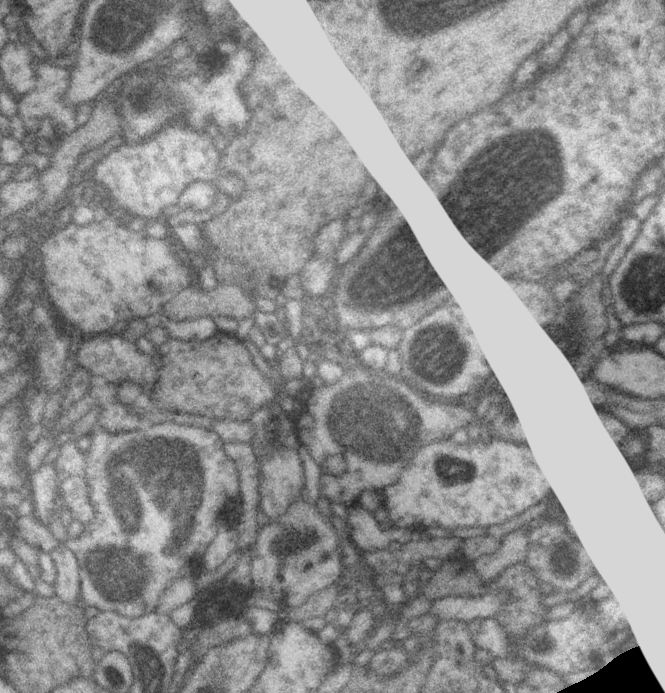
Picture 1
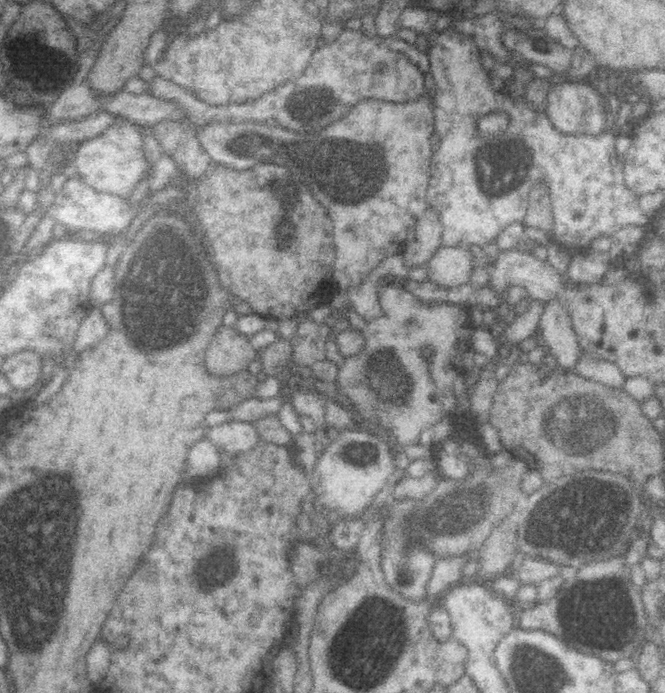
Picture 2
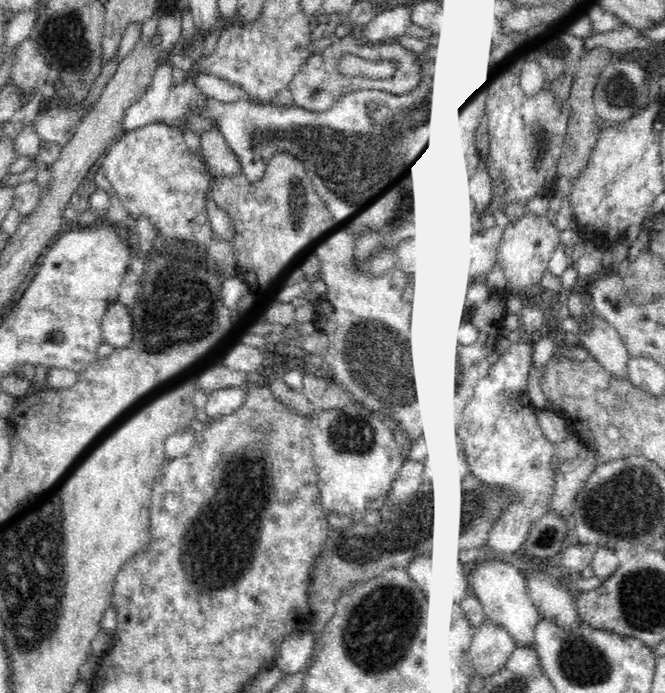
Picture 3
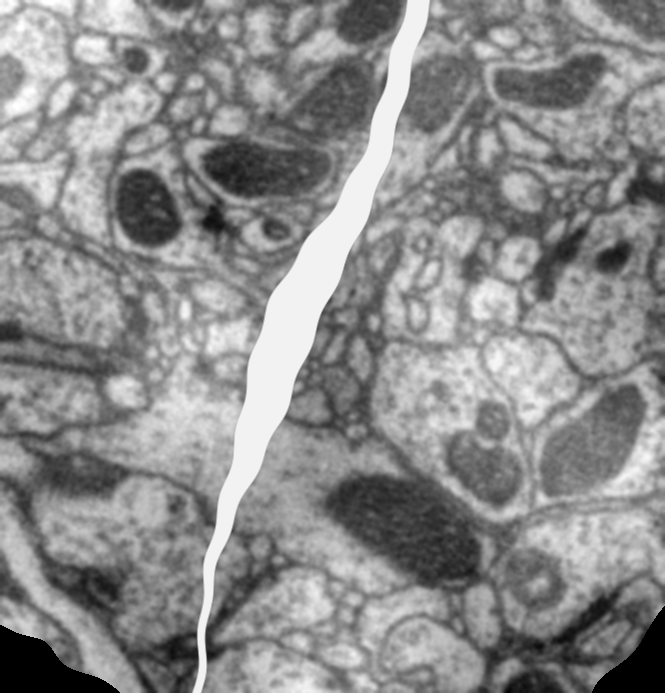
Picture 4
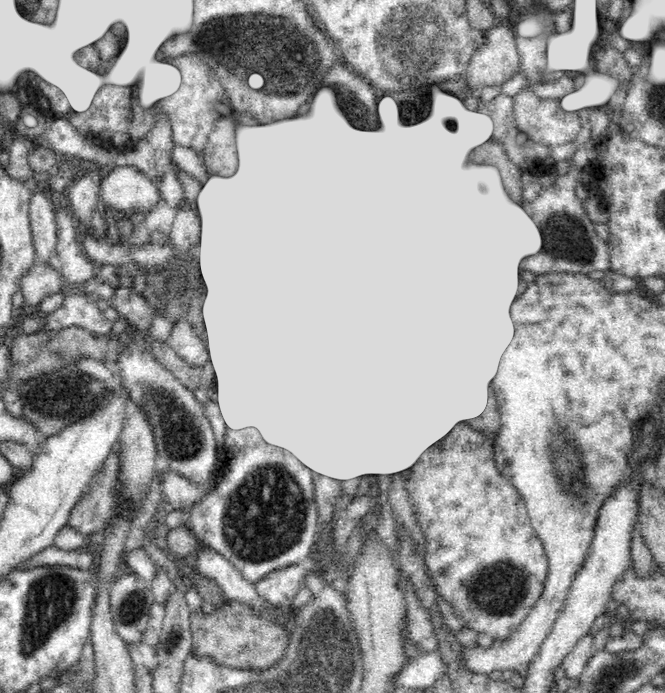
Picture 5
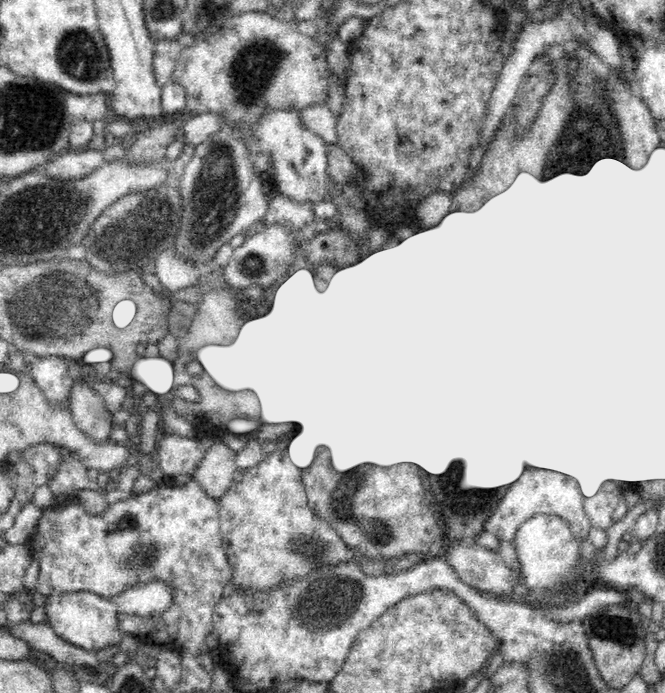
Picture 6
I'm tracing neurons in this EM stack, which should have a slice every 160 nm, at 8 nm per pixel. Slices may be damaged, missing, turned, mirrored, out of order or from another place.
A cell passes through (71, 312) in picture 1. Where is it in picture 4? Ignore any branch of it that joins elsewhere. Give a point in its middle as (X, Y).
(459, 669)

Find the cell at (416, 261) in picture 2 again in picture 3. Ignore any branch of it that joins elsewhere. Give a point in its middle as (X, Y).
(477, 192)

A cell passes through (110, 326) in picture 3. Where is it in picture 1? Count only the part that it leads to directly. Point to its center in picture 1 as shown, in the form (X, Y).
(201, 195)

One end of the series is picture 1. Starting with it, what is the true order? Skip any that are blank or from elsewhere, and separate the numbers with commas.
1, 3, 2, 6, 4, 5

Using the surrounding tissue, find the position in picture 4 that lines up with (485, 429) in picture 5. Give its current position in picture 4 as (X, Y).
(134, 448)

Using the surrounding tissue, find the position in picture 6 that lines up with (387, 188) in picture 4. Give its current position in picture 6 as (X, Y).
(167, 312)

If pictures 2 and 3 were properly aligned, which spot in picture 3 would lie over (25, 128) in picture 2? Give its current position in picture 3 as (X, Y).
(55, 119)

